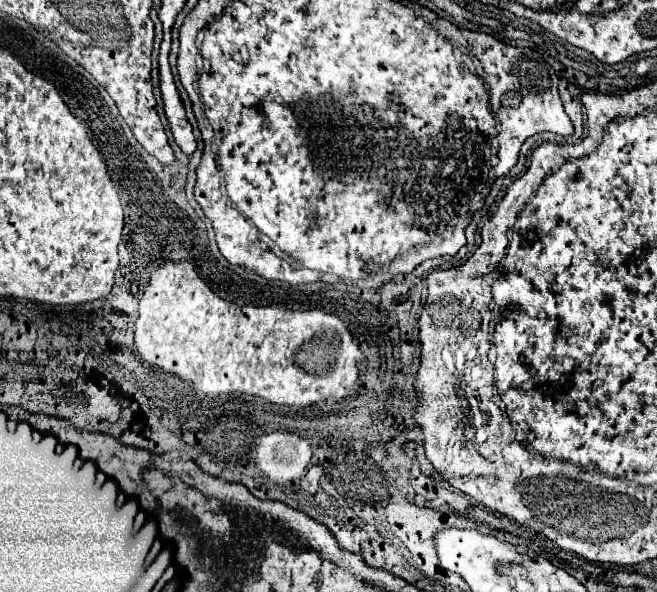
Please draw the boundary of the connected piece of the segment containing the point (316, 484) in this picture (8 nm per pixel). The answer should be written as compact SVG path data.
M314 465L308 469L308 473L302 479L302 489L306 489L308 493L316 493L320 489L320 477L324 475L324 467L322 465Z

